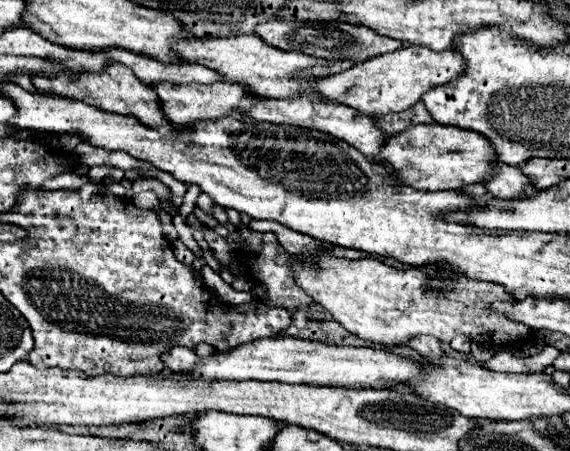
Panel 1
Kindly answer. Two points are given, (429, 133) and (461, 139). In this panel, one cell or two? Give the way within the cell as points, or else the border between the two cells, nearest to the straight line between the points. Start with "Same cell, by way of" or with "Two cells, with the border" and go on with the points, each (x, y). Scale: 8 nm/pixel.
Same cell, by way of (445, 134)

